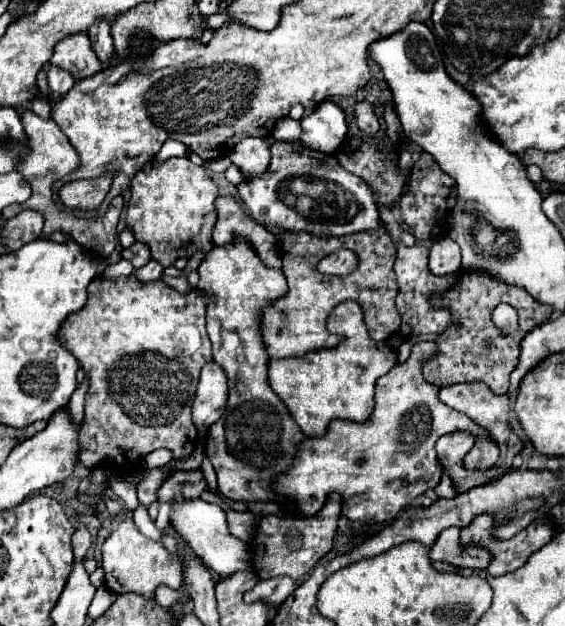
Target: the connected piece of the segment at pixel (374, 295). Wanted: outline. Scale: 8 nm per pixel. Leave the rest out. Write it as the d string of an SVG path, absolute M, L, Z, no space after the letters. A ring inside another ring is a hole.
M386 229L362 231L346 237L310 237L310 233L284 233L282 261L288 279L288 295L278 299L262 315L262 337L270 357L304 357L310 351L336 347L344 341L326 329L326 321L334 307L342 301L356 301L364 313L364 325L374 341L384 341L400 327L400 315L394 299L398 293L396 277L392 271L396 247ZM336 249L350 249L358 255L360 265L346 279L320 273L318 263Z

